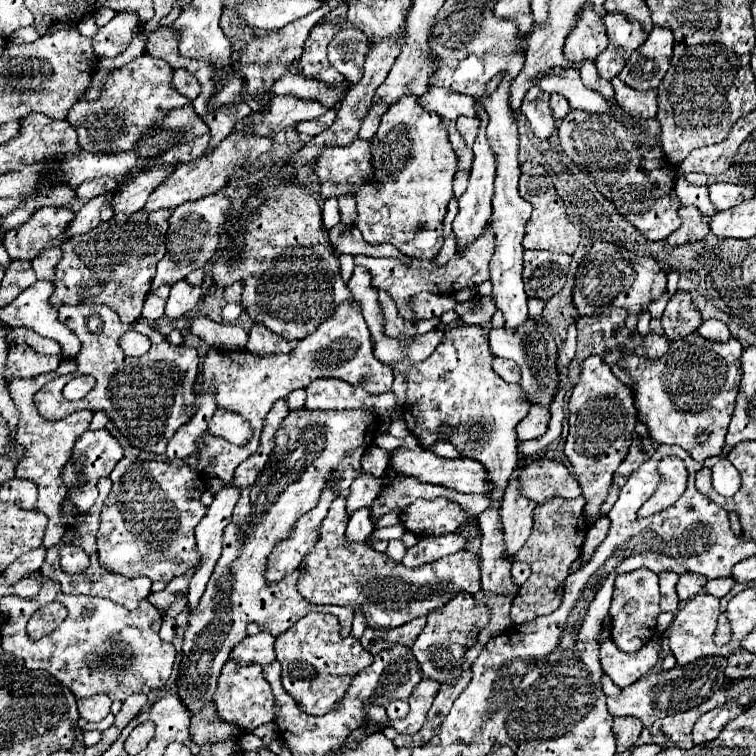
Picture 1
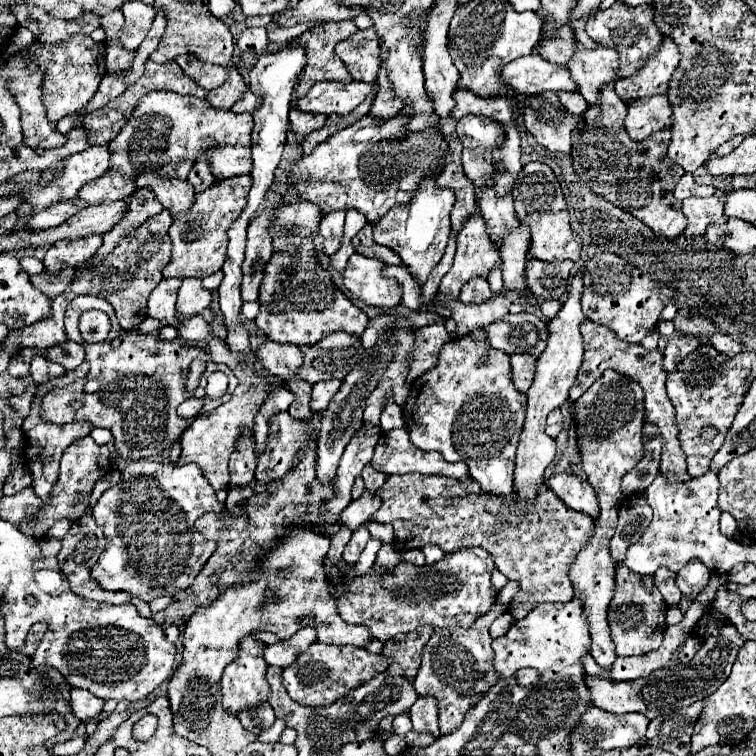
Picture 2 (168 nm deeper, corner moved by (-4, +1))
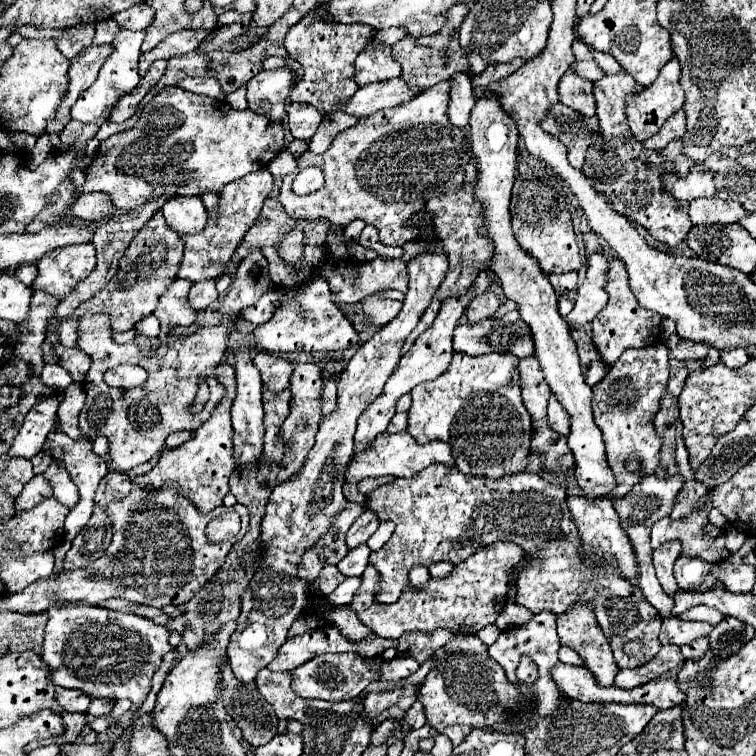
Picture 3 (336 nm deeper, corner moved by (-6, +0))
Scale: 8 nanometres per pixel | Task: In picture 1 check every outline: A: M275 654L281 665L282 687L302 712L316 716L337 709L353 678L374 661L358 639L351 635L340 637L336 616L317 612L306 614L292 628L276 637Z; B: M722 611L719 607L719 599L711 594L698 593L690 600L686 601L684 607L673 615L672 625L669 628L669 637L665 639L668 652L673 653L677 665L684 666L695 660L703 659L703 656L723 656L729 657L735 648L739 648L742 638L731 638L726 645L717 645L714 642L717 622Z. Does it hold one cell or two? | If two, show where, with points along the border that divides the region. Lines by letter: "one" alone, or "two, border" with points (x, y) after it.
A: one
B: one

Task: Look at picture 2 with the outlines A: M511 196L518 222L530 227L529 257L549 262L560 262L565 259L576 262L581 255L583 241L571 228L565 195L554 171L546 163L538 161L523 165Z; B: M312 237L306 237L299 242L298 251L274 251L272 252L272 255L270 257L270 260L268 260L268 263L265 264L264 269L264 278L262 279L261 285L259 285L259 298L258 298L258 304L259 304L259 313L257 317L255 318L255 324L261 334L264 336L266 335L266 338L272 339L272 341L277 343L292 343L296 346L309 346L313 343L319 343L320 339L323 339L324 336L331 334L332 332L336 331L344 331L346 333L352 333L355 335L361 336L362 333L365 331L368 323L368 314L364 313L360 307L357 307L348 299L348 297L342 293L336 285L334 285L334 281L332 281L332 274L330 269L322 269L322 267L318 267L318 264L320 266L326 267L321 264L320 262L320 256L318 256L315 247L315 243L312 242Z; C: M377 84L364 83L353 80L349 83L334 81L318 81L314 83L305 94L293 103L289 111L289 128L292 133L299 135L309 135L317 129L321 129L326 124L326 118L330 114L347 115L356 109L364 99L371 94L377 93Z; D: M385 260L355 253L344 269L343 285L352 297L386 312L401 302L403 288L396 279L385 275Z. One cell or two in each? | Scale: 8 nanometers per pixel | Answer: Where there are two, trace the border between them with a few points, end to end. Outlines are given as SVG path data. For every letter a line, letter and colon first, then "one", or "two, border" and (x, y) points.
A: one
B: one
C: two, border (293, 107), (305, 113), (323, 113), (326, 116)
D: one

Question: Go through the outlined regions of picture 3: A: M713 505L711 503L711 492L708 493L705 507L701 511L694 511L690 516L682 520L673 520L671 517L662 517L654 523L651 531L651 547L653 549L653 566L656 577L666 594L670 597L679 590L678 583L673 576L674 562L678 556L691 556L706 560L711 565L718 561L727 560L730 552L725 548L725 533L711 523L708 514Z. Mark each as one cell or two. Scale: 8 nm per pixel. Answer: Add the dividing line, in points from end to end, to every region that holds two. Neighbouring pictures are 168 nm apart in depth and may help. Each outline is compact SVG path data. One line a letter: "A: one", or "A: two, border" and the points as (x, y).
A: two, border (653, 549), (668, 540), (677, 539), (681, 544), (681, 554)

